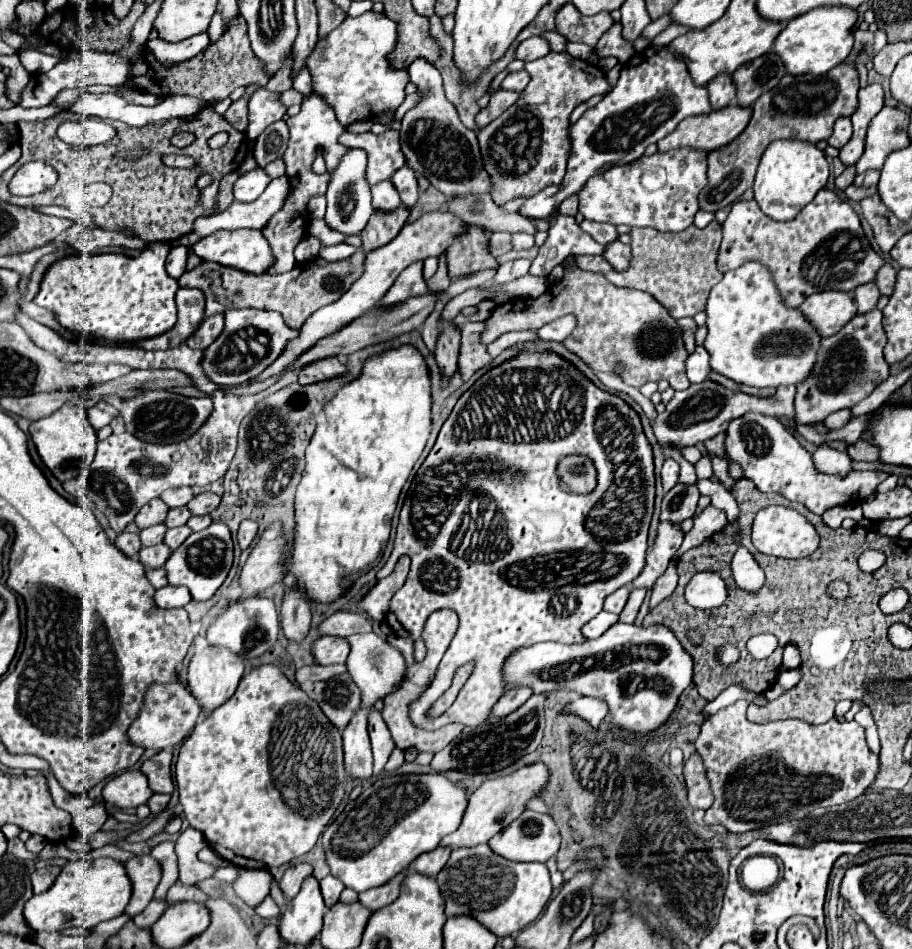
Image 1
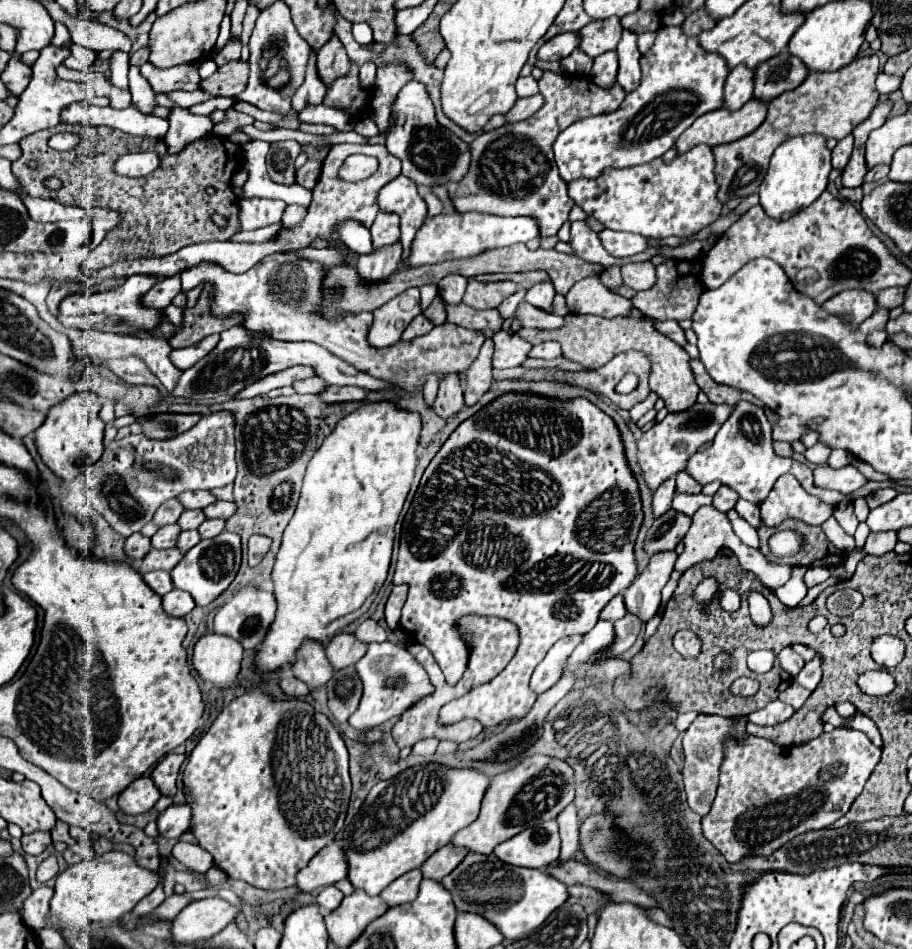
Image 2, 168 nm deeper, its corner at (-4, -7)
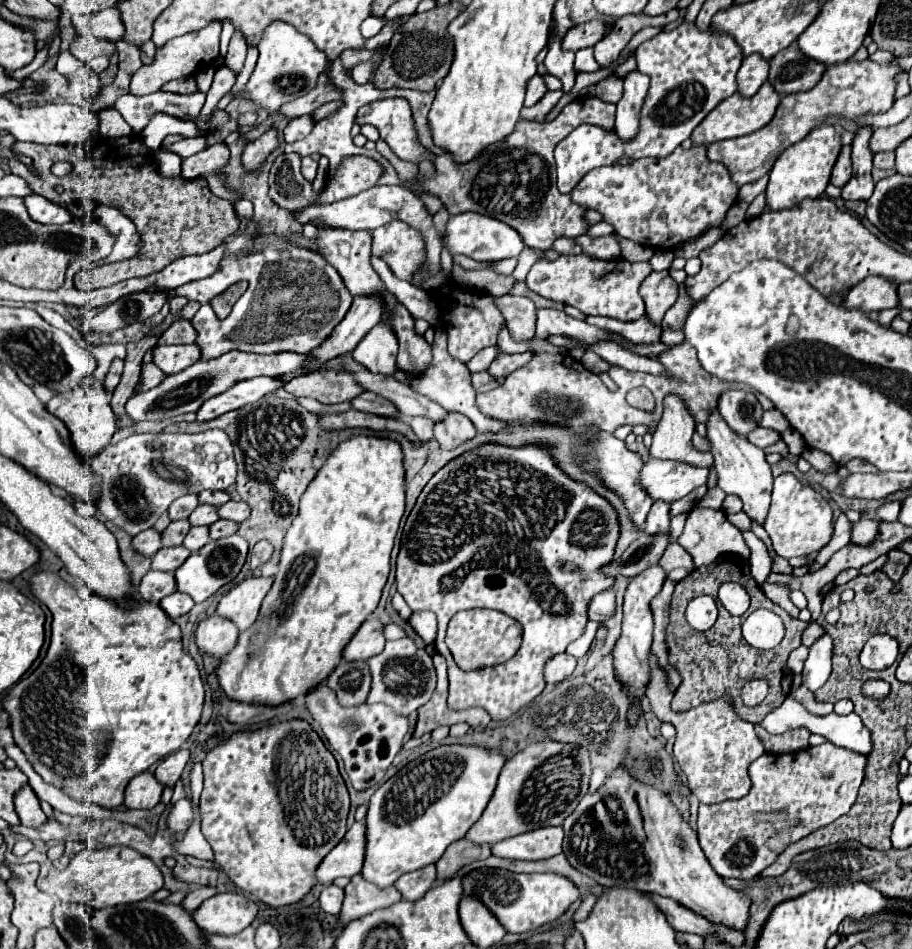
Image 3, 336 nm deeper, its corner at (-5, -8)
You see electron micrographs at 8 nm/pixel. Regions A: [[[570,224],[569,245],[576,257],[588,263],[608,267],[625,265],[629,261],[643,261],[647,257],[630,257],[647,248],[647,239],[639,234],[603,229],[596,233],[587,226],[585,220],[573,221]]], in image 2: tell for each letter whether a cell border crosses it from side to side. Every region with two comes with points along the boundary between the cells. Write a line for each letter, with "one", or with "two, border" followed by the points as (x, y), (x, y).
A: two, border (597, 233), (602, 246), (608, 252), (617, 257), (629, 257)

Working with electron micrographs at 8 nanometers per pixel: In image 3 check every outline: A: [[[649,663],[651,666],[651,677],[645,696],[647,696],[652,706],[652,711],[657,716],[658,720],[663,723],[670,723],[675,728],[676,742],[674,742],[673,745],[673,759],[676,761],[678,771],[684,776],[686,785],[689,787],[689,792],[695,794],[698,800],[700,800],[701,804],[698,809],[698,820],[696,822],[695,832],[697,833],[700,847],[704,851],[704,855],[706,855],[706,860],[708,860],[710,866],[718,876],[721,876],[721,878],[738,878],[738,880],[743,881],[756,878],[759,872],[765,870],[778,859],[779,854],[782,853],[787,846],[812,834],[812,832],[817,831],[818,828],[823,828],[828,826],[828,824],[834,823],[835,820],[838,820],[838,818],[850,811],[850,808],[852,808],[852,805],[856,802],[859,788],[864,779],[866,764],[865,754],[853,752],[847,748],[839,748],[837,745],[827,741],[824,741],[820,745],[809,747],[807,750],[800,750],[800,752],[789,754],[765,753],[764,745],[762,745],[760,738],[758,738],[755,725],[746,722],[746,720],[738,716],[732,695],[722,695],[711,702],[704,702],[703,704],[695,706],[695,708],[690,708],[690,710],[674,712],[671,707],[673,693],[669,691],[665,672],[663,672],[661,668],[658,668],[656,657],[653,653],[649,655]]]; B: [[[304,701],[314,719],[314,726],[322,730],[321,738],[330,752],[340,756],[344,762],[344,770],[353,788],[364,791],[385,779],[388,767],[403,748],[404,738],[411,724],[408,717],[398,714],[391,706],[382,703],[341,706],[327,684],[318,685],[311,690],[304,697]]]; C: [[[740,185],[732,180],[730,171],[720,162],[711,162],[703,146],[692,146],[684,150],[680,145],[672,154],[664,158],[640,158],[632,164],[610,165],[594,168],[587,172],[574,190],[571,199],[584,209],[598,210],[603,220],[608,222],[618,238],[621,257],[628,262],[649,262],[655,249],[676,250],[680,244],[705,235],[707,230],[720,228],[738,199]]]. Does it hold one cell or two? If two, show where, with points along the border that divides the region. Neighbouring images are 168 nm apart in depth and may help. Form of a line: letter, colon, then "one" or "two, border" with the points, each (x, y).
A: two, border (764, 753), (748, 767), (750, 788), (747, 794), (718, 803), (701, 804)
B: one
C: two, border (614, 233), (634, 241), (654, 249)

